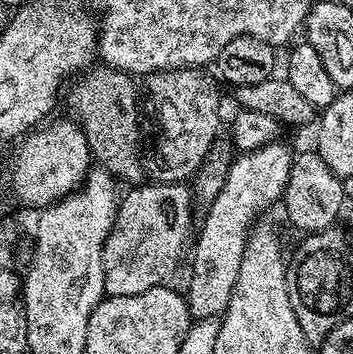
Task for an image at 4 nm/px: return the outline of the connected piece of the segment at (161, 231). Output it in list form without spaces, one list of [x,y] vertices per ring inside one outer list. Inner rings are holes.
[[[147,182],[139,183],[130,193],[125,193],[124,200],[125,203],[119,207],[116,218],[114,219],[114,225],[112,230],[108,234],[108,238],[104,242],[104,286],[106,287],[106,296],[127,296],[128,294],[144,294],[144,290],[152,290],[153,288],[159,287],[174,272],[174,267],[182,260],[182,251],[187,251],[188,245],[192,240],[192,233],[196,228],[196,216],[194,220],[194,204],[196,205],[195,197],[192,195],[191,189],[187,187],[185,183],[179,182],[176,184],[163,184],[161,182]]]

